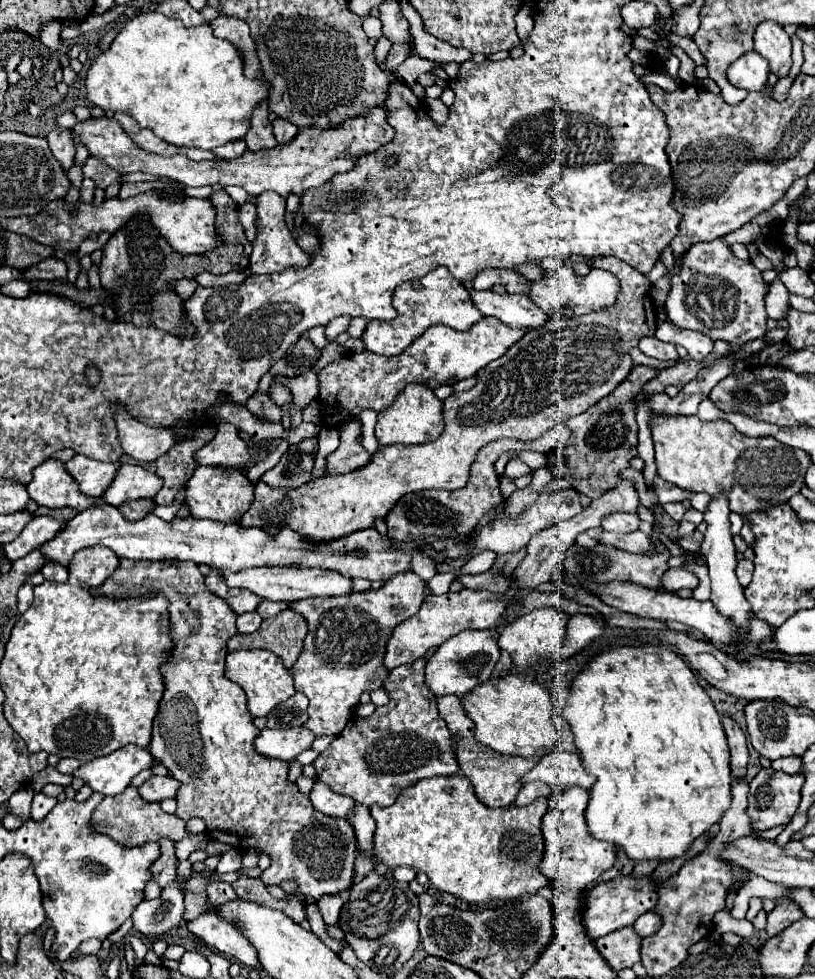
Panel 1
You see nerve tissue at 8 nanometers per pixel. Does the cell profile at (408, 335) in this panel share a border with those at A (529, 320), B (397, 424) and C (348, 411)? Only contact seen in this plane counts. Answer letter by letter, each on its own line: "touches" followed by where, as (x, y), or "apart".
A: touches (474, 303)
B: apart
C: touches (422, 334)

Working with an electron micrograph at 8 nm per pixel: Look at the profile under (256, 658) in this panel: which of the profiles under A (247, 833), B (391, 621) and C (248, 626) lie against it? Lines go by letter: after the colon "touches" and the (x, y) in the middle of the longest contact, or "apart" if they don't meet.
A: touches (238, 684)
B: touches (293, 680)
C: apart

